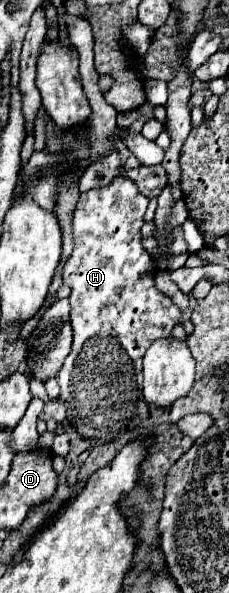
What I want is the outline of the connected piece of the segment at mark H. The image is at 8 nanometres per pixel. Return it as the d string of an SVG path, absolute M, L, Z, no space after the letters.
M114 177L110 185L96 187L80 193L74 219L74 251L64 263L62 281L72 289L70 293L70 321L74 331L72 351L58 373L60 401L66 405L66 419L82 439L112 441L132 427L148 421L148 405L142 401L142 357L150 343L162 337L170 337L180 323L180 309L156 289L154 273L156 261L144 249L140 227L144 225L144 213L148 197L144 197L136 183L126 177Z

